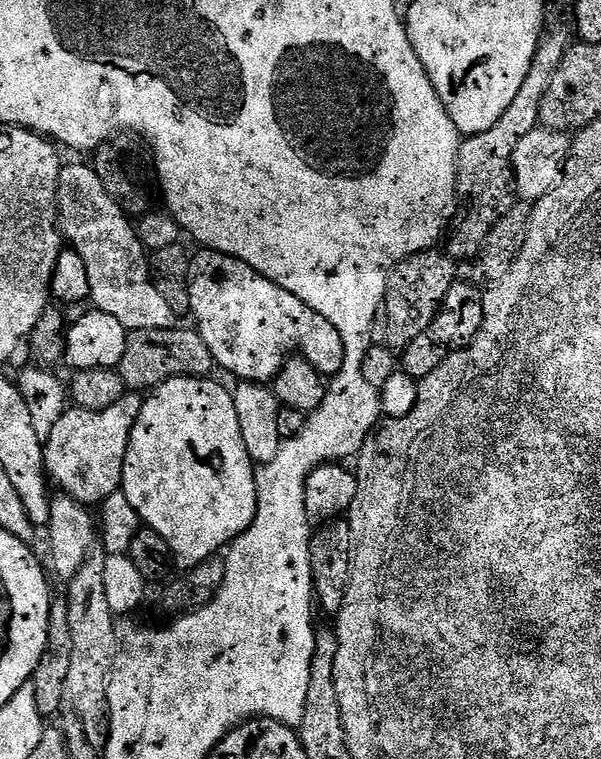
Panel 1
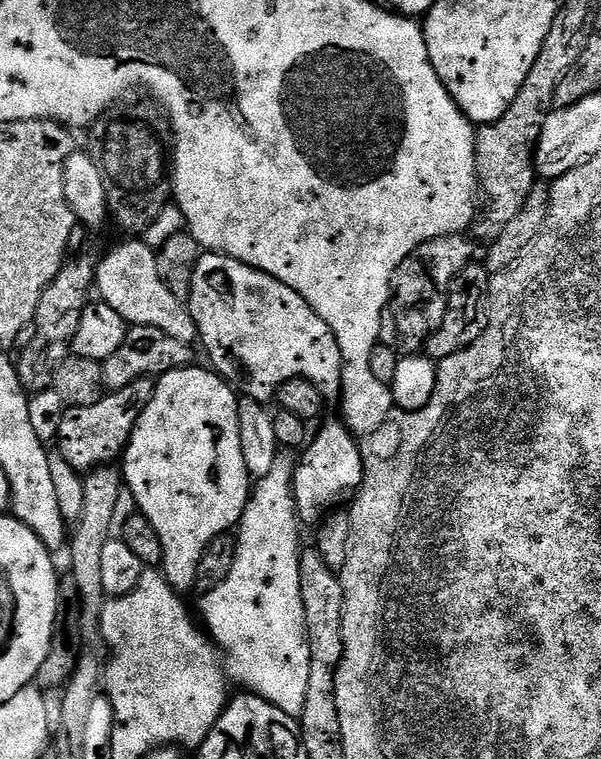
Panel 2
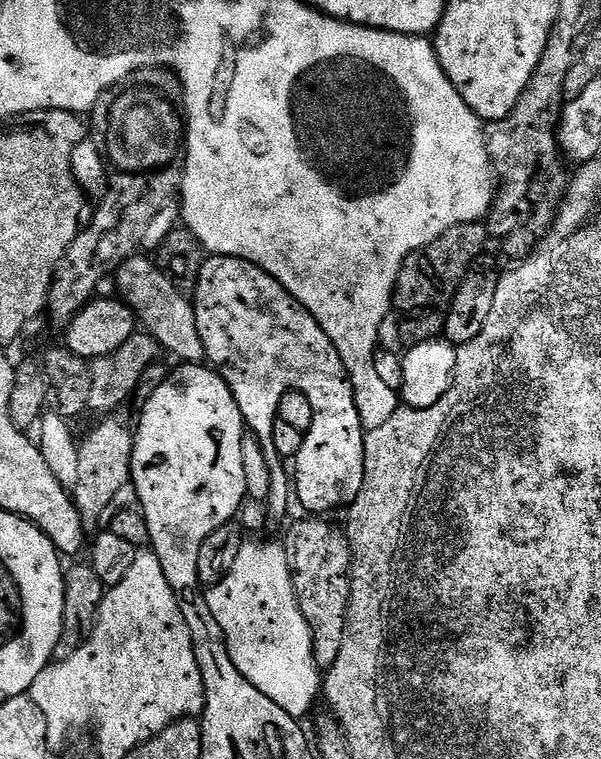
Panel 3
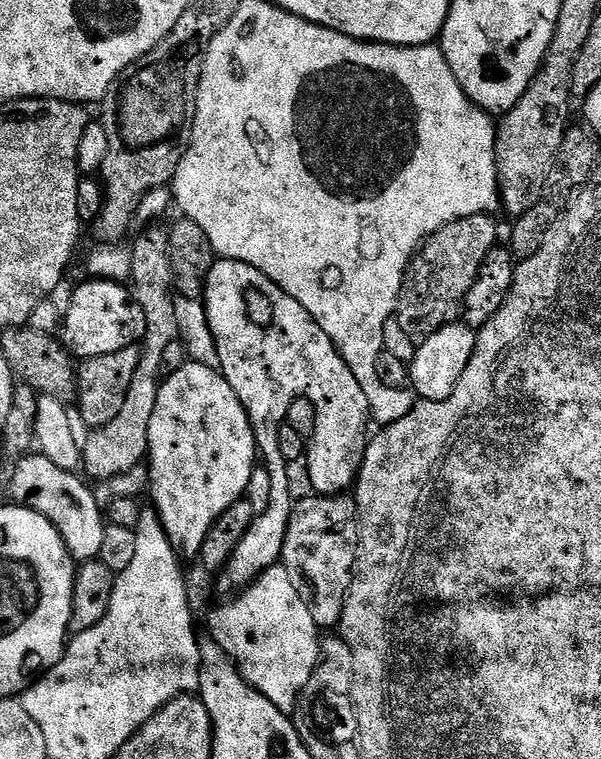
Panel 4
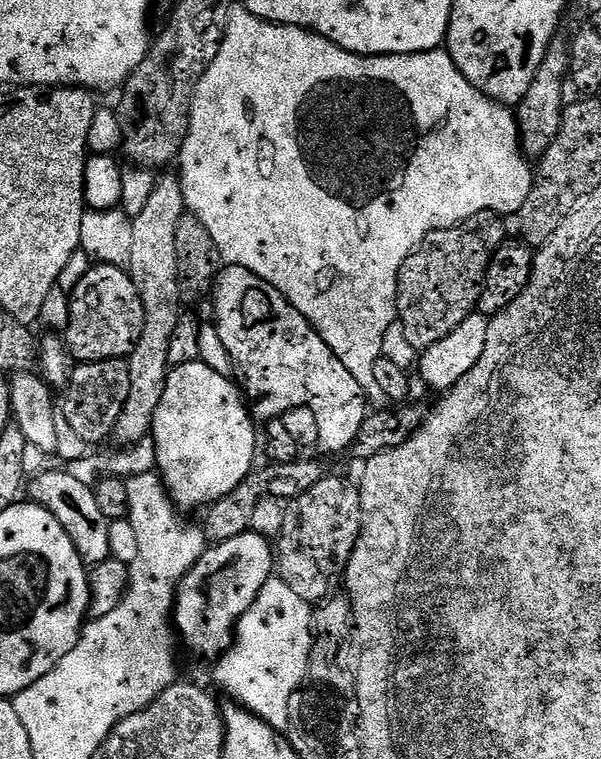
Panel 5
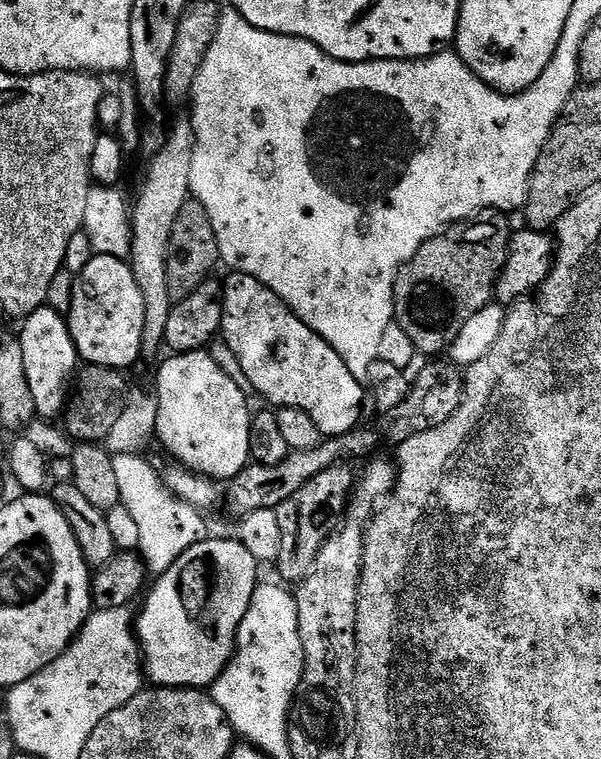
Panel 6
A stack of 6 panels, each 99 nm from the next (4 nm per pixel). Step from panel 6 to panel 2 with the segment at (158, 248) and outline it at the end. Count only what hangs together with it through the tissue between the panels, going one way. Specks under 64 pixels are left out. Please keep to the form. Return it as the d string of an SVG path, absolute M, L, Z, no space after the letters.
M105 466L85 475L82 516L75 523L68 546L68 555L70 554L71 558L70 574L78 585L80 598L80 629L85 643L90 646L99 643L100 616L107 599L102 581L103 547L108 539L111 539L115 503L118 502L118 494L124 491L121 471L114 469L115 467Z

